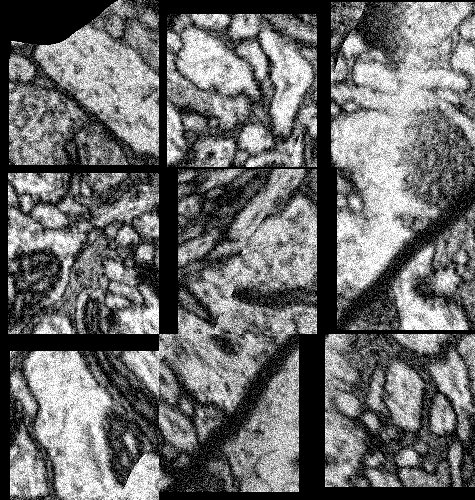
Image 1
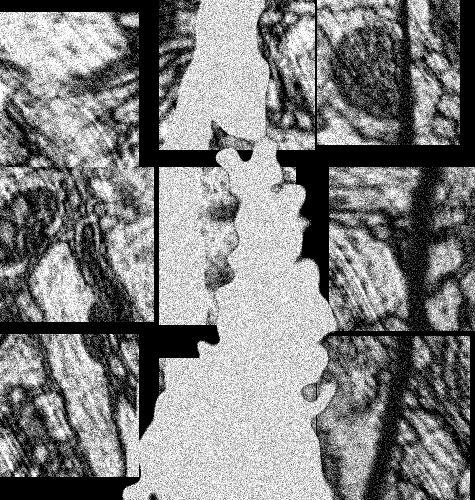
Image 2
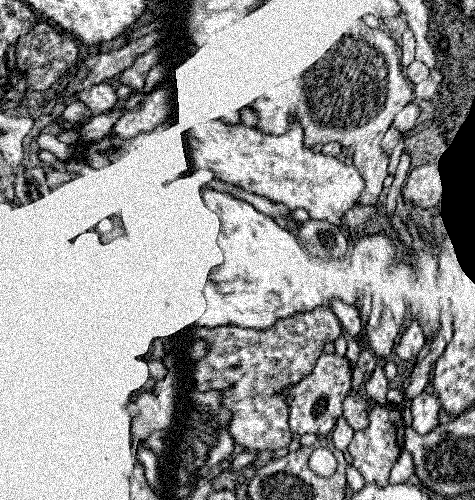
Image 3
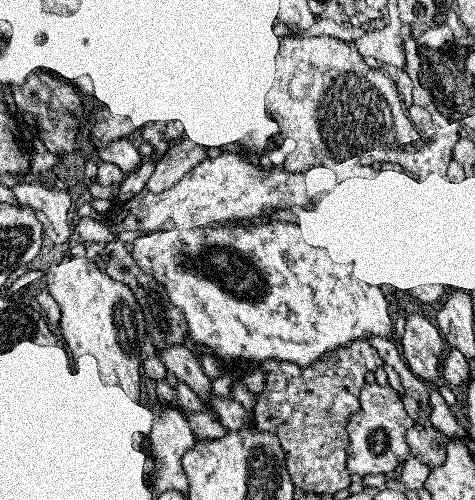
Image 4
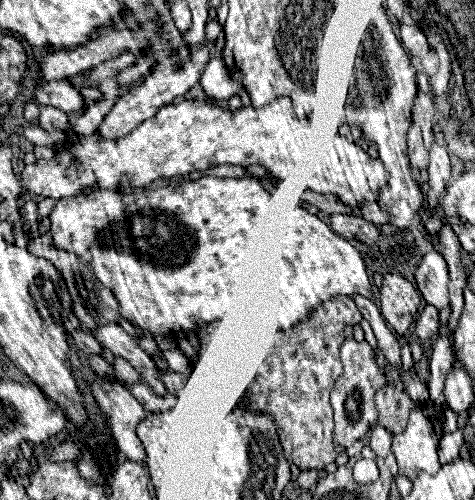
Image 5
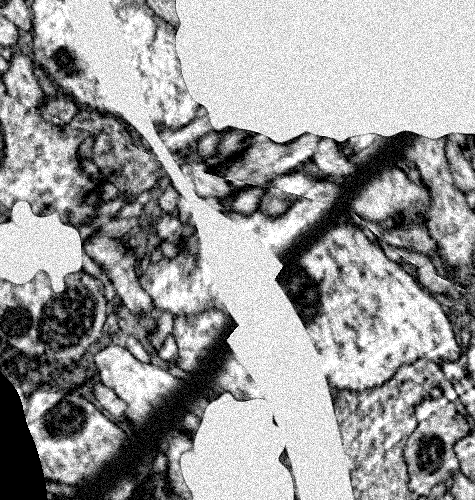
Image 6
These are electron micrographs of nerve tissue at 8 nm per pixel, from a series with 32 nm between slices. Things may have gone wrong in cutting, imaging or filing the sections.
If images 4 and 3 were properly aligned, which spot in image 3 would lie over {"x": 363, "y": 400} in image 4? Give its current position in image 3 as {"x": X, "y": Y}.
{"x": 319, "y": 366}

